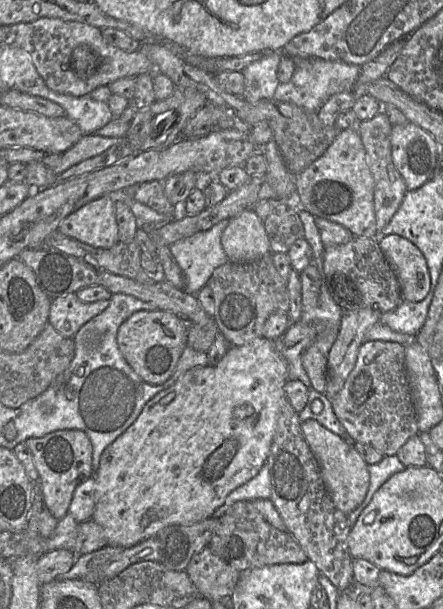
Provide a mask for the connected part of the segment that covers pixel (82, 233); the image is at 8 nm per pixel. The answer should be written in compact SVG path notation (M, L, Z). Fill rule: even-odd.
M103 195L65 217L58 226L62 234L96 248L111 248L118 240L115 198Z

